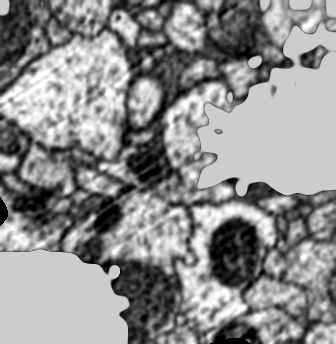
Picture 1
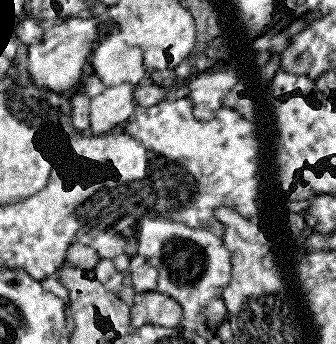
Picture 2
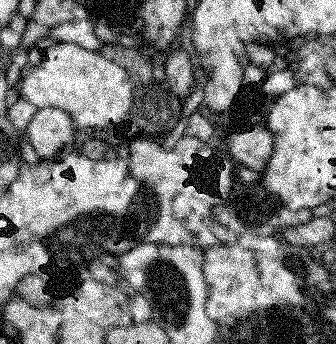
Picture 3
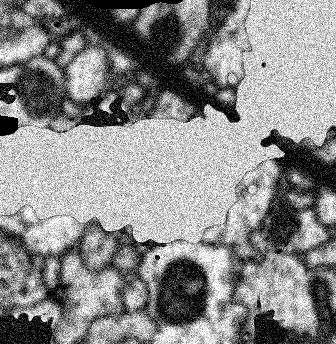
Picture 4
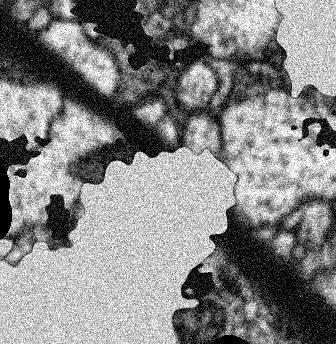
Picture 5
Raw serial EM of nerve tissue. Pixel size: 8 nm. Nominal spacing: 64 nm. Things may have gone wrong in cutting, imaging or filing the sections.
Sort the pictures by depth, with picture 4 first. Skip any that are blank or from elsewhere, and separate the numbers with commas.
4, 1, 3, 2, 5

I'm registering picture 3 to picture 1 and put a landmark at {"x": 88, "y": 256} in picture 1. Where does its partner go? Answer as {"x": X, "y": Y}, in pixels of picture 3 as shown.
{"x": 321, "y": 299}

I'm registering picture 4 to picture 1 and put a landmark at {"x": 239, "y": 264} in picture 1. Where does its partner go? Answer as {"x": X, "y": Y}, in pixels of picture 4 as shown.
{"x": 174, "y": 298}

